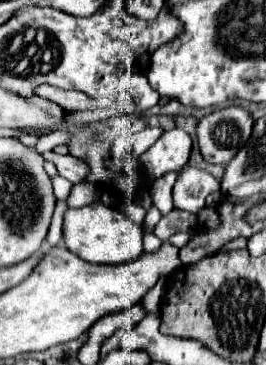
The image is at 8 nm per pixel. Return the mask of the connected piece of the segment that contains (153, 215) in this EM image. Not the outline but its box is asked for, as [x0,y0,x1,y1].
[144,205,161,232]

